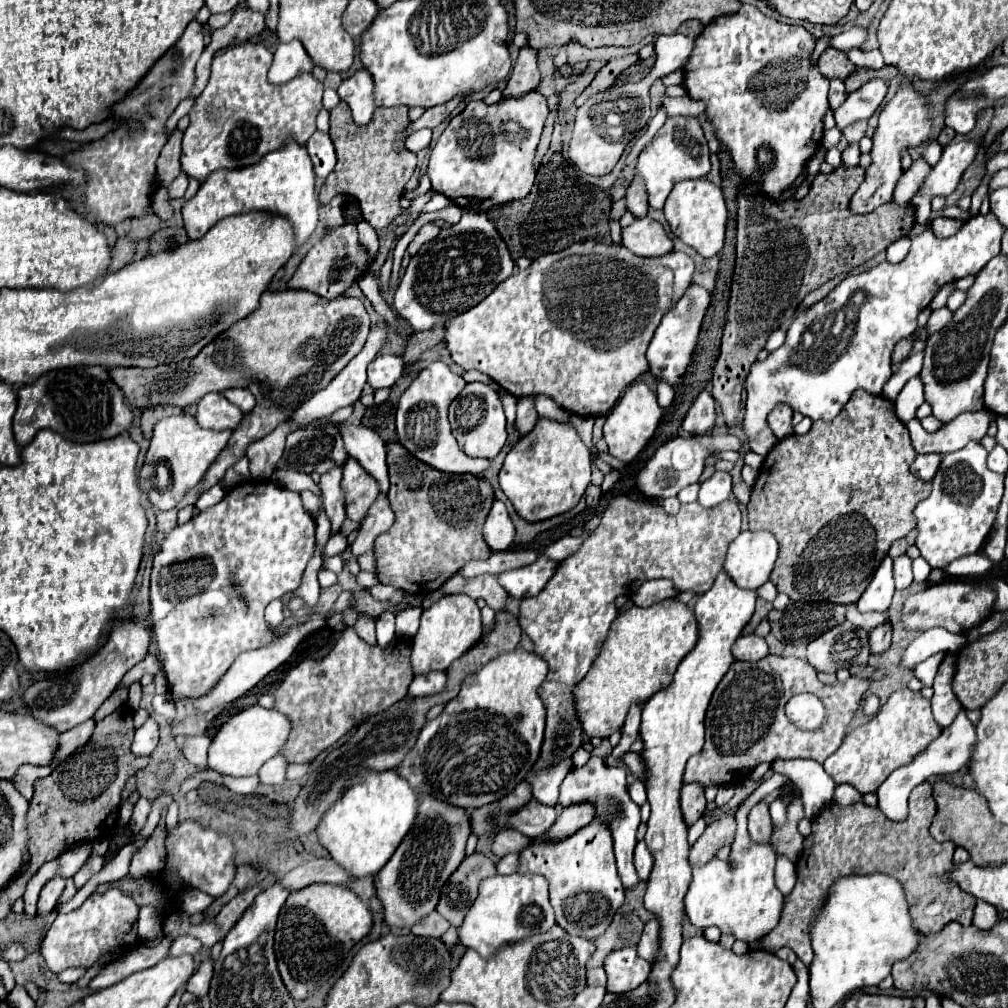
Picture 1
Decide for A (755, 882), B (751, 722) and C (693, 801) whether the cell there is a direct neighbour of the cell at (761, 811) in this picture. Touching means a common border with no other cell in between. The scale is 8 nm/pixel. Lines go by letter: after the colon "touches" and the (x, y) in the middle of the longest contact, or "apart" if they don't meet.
A: touches (747, 825)
B: apart
C: apart

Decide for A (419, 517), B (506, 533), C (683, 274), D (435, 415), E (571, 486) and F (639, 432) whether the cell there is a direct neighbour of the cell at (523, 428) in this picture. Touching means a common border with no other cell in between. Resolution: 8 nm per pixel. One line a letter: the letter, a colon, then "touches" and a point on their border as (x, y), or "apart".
A: apart
B: apart
C: touches (525, 397)
D: apart
E: touches (532, 429)
F: apart

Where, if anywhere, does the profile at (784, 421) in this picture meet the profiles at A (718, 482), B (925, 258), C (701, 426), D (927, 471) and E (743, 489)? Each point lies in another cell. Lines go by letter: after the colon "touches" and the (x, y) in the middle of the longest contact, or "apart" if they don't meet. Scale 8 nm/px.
A: apart
B: touches (771, 411)
C: apart
D: apart
E: apart

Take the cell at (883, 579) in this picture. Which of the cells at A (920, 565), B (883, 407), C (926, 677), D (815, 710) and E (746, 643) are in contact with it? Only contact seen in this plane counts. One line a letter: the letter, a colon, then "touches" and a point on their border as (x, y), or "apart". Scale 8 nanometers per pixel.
A: apart
B: touches (871, 579)
C: apart
D: apart
E: apart

